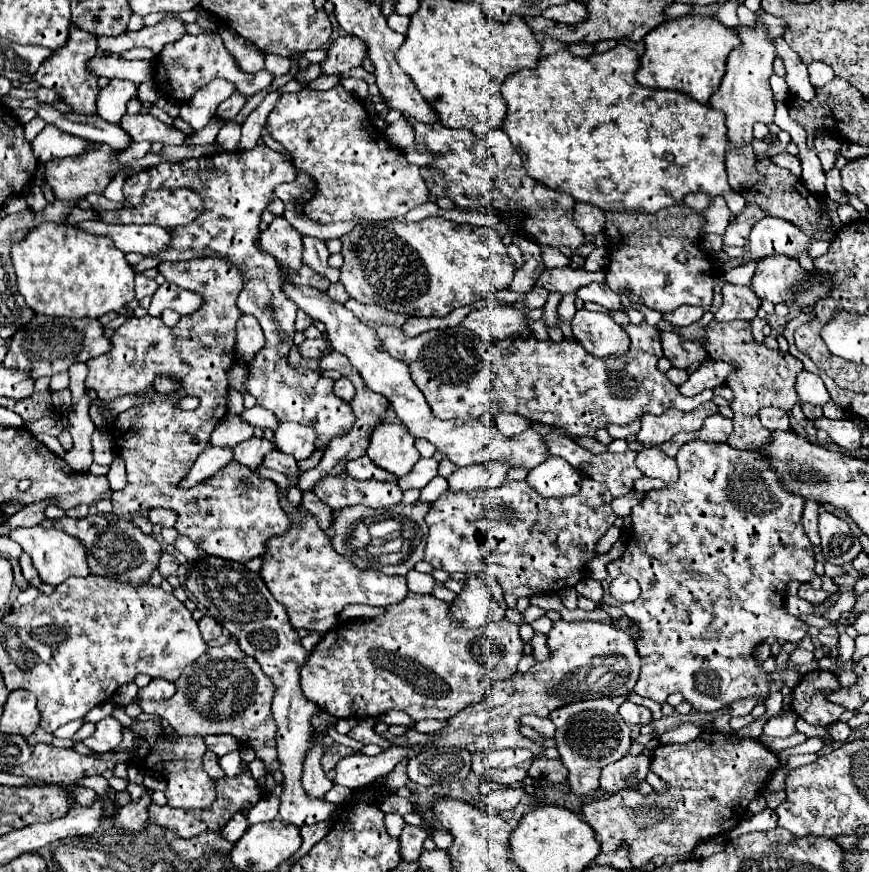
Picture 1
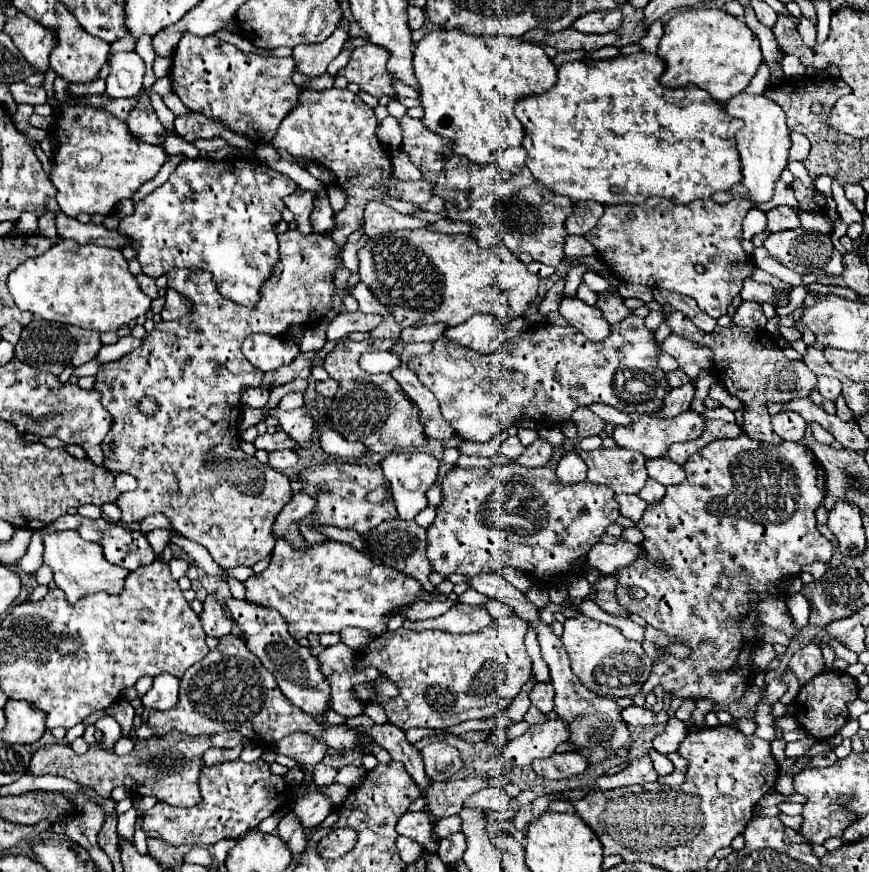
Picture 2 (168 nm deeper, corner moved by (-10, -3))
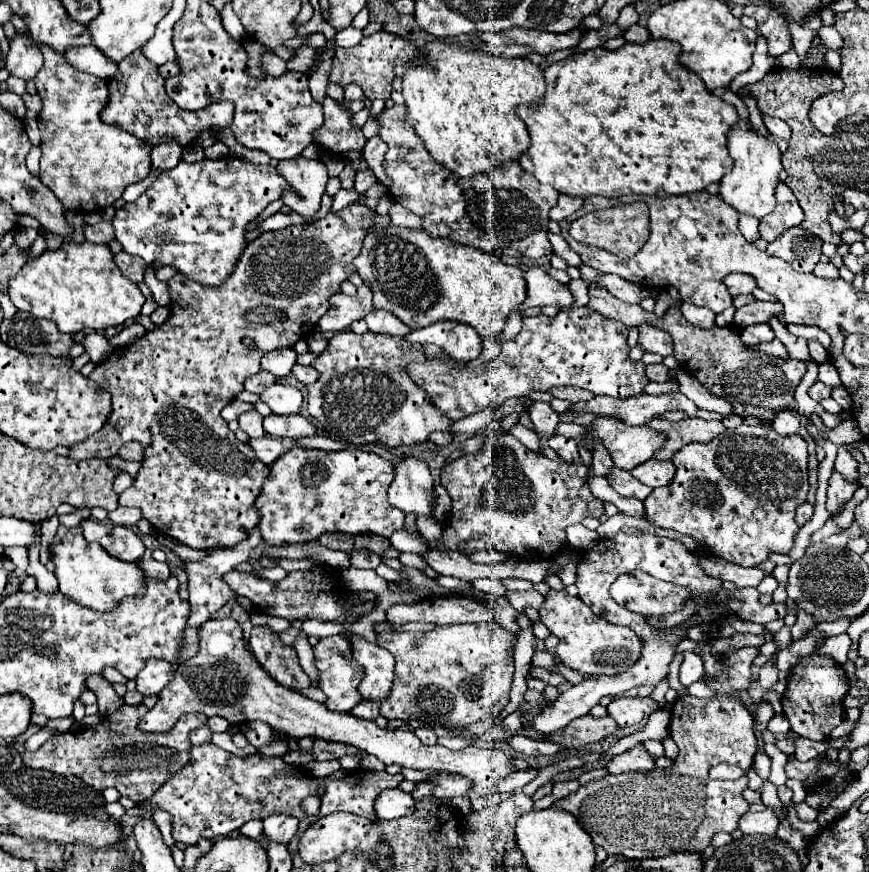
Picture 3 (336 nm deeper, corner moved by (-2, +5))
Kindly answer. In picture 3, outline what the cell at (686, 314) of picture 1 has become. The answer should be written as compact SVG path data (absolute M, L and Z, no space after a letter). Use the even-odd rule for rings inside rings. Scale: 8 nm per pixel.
M680 306L682 316L698 326L698 328L712 328L714 326L714 312L706 310L706 308L698 308L698 306Z

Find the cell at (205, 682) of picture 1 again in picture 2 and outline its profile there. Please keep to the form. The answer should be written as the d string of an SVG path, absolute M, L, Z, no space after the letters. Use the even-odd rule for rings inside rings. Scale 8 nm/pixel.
M228 634L220 640L218 650L212 650L206 658L192 664L180 680L180 704L172 710L156 710L150 714L148 724L156 728L156 736L164 736L170 730L180 730L188 736L200 734L220 734L238 732L250 744L262 748L274 748L284 736L292 732L310 732L322 738L334 750L362 748L358 744L358 734L348 726L318 726L308 714L298 710L280 692L276 678L262 662L248 652L242 638Z

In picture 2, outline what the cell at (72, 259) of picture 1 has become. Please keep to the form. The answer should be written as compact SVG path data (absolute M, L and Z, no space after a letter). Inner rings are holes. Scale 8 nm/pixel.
M60 240L44 254L28 258L10 272L8 288L18 308L34 316L98 332L118 330L122 324L130 324L140 314L146 314L152 302L130 274L120 250L96 244L80 246L74 240Z

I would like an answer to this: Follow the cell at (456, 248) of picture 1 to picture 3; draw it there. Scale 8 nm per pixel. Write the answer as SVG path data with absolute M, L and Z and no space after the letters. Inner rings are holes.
M388 226L384 230L368 234L360 256L354 260L362 282L372 290L376 308L392 312L410 328L426 328L440 320L452 320L472 326L482 338L502 332L506 318L512 310L518 310L526 300L526 282L518 266L506 266L492 254L450 242L446 238L430 238L426 230L410 230L400 226Z

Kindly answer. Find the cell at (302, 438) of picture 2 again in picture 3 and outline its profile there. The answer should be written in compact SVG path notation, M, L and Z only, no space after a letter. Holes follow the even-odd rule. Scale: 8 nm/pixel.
M272 384L260 394L260 400L268 404L274 414L294 414L300 410L302 394L290 384Z

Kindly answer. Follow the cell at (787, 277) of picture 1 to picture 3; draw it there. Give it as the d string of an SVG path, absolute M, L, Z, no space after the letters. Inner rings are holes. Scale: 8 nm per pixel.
M730 274L724 278L724 286L730 292L730 296L738 296L738 294L750 294L756 288L756 282L748 274Z

